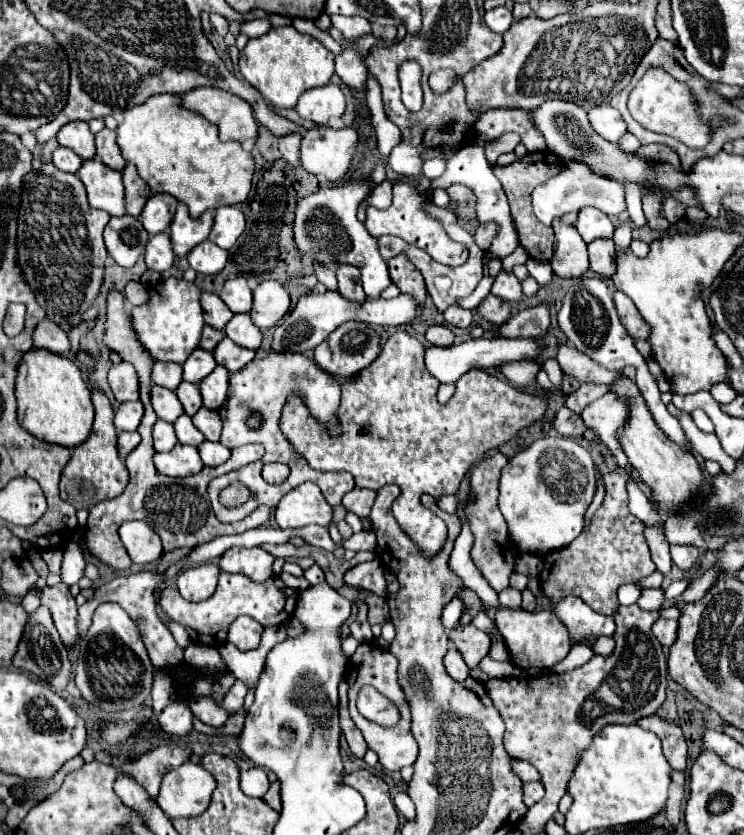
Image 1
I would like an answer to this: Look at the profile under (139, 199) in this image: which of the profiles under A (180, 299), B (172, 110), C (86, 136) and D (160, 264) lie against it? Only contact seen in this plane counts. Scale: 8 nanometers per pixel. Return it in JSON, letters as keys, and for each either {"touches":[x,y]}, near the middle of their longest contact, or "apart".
{"A":"apart","B":{"touches":[140,176]},"C":"apart","D":"apart"}

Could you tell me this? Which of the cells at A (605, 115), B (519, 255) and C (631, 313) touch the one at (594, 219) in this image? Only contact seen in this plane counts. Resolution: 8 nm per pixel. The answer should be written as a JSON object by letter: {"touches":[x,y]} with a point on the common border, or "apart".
{"A":"apart","B":"apart","C":"apart"}

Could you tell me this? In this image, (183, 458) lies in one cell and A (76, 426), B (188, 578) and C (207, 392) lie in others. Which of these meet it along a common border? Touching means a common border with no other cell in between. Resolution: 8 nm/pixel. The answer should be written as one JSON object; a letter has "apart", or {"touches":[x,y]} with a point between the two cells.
{"A":"apart","B":"apart","C":"apart"}

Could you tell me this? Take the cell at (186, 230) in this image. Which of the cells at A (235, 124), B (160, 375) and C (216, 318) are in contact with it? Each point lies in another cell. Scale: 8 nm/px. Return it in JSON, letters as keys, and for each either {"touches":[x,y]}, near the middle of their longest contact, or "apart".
{"A":"apart","B":"apart","C":"apart"}

